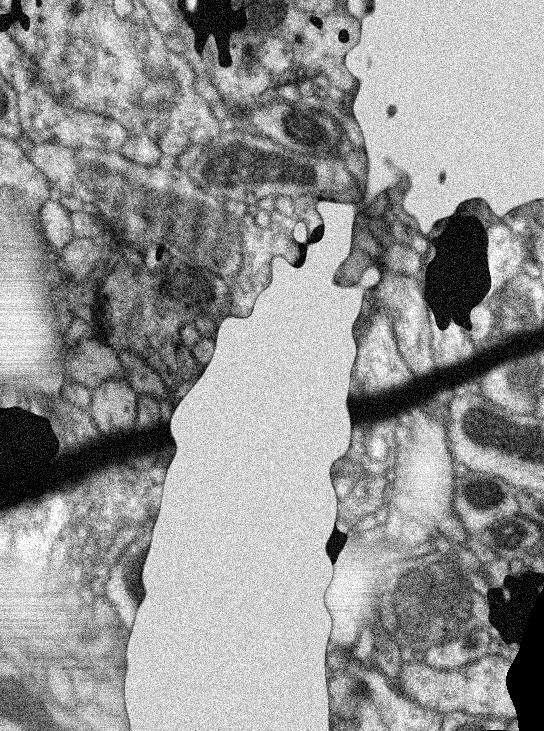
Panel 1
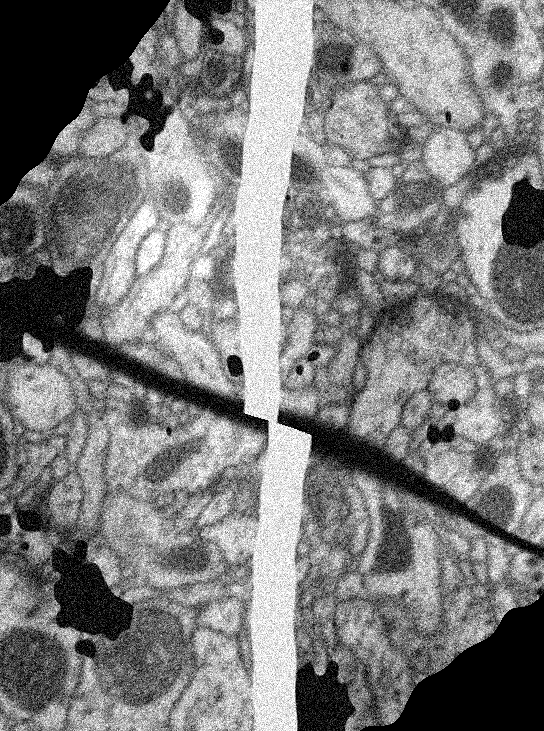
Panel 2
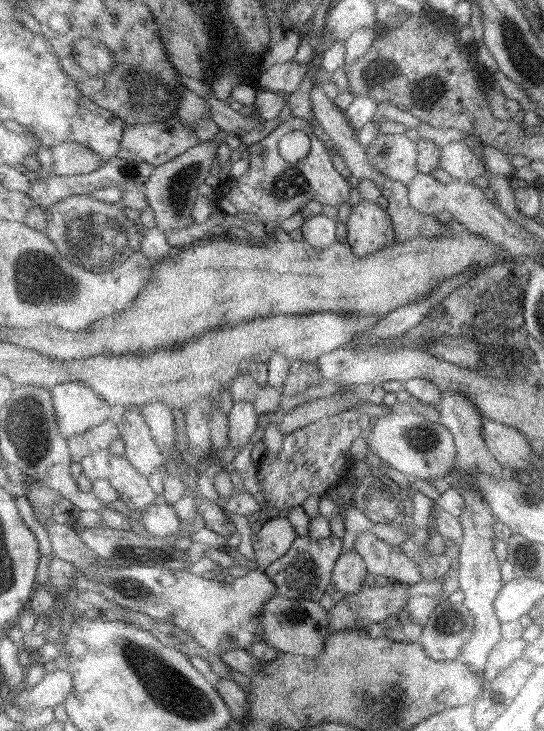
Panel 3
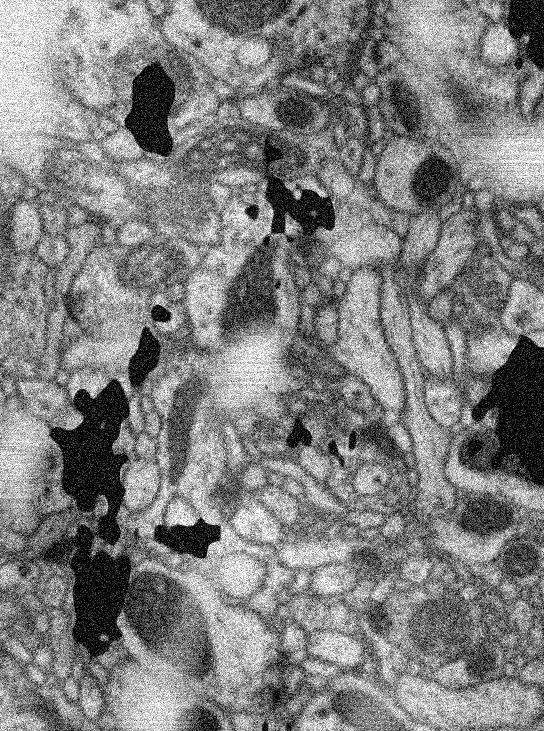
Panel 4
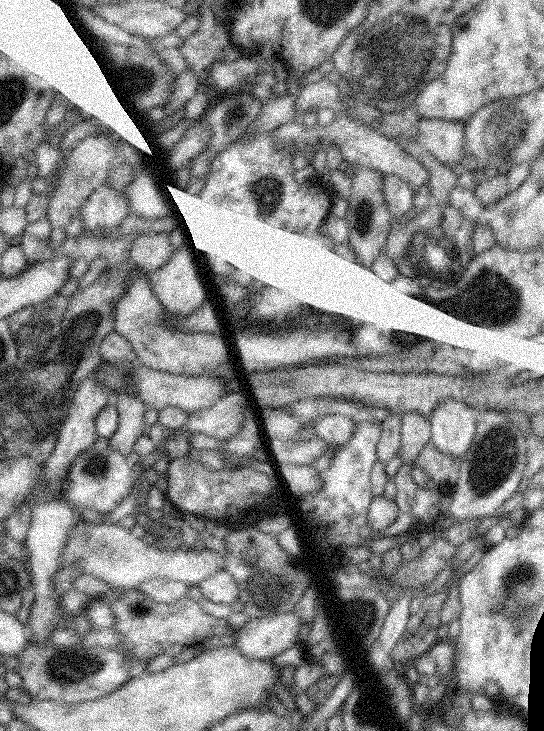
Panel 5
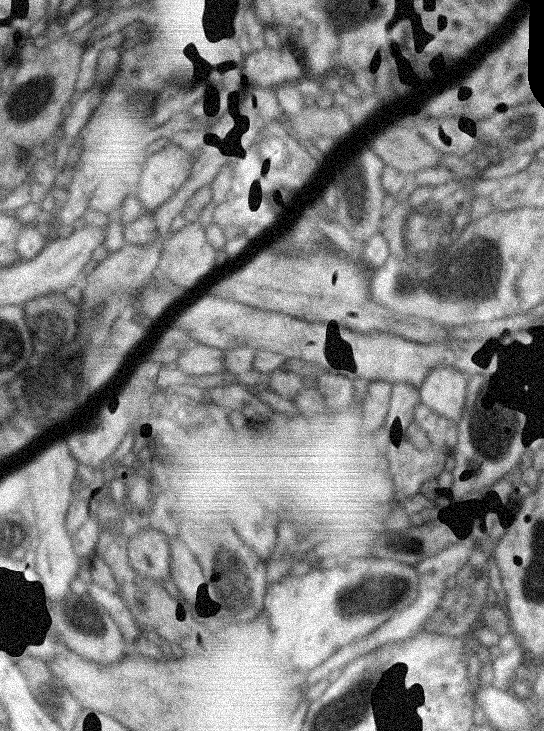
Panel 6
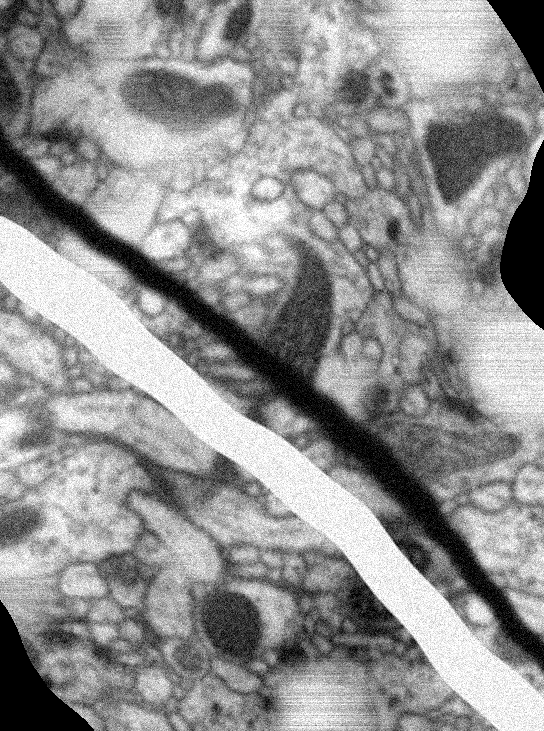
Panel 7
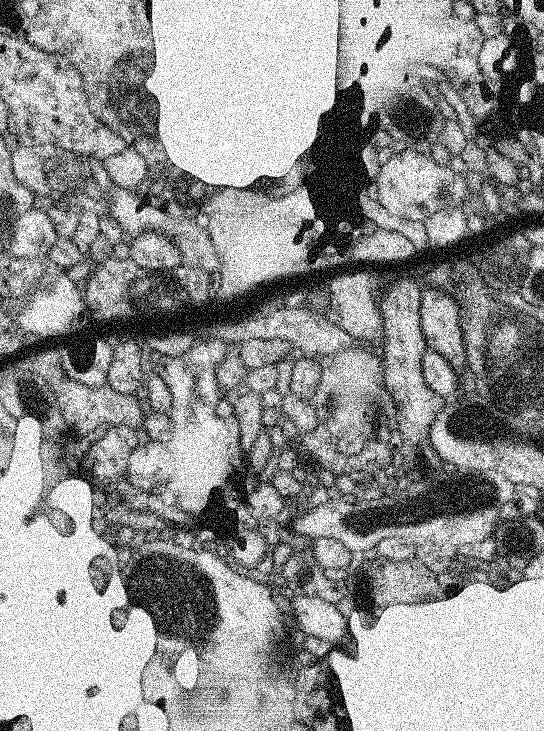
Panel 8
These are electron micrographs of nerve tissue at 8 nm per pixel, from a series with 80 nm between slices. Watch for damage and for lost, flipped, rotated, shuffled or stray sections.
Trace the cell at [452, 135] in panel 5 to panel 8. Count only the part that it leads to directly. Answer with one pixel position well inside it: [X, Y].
[127, 169]

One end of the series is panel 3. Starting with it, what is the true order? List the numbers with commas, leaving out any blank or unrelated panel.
3, 6, 5, 2, 8, 4, 1, 7

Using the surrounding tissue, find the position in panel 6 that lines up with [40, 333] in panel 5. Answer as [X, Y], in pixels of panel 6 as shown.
[54, 322]

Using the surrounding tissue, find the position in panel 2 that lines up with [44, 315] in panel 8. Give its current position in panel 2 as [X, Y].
[407, 556]

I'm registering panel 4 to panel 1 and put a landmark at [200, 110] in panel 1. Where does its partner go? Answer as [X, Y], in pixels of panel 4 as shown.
[202, 101]

